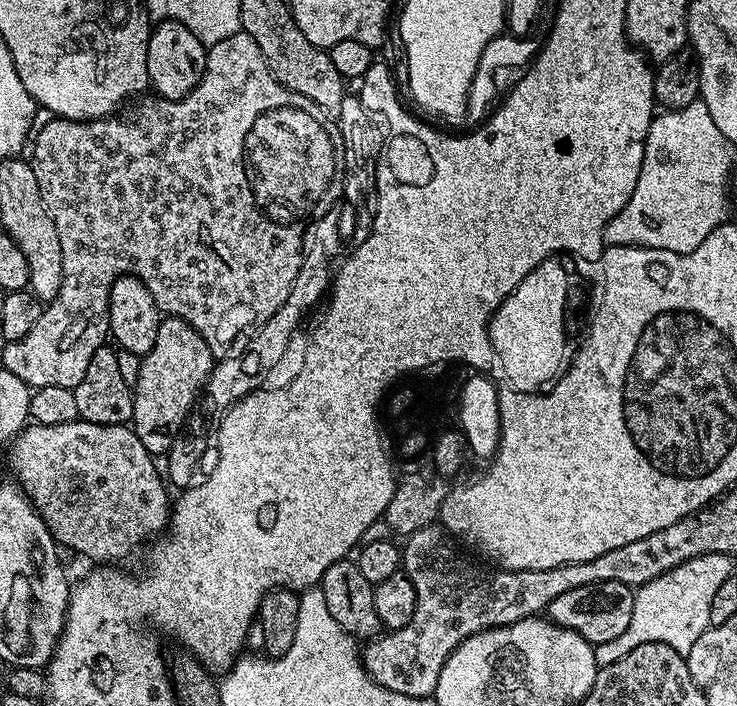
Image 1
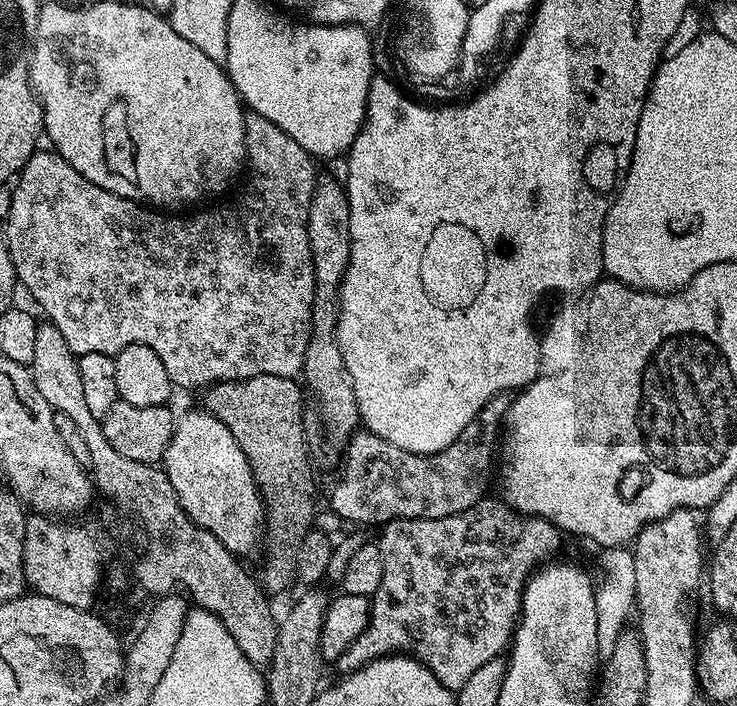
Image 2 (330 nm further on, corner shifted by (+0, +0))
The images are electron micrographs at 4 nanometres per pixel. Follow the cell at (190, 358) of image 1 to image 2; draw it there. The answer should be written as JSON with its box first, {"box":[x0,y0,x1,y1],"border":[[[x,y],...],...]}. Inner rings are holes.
{"box":[162,410,264,558],"border":[[[199,410],[200,412],[188,412],[184,417],[176,420],[176,429],[172,431],[170,438],[170,446],[166,446],[166,454],[162,461],[162,467],[166,475],[170,478],[170,486],[174,486],[178,502],[182,506],[182,510],[186,510],[186,514],[200,528],[205,528],[210,534],[214,534],[214,538],[218,538],[218,542],[222,542],[222,546],[226,546],[226,550],[230,550],[233,556],[237,558],[245,558],[252,551],[257,551],[258,545],[262,540],[262,525],[264,524],[264,501],[260,499],[260,491],[256,488],[256,479],[250,470],[250,462],[246,462],[246,454],[242,454],[242,446],[238,446],[238,442],[234,442],[234,434],[230,434],[230,430],[223,424],[218,417],[210,411]]]}

